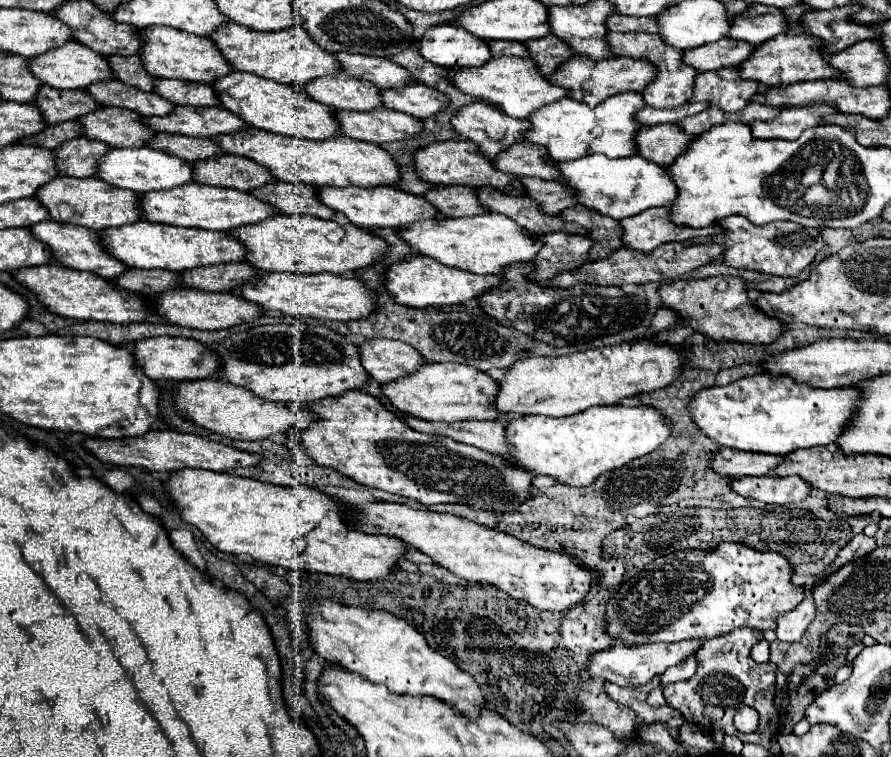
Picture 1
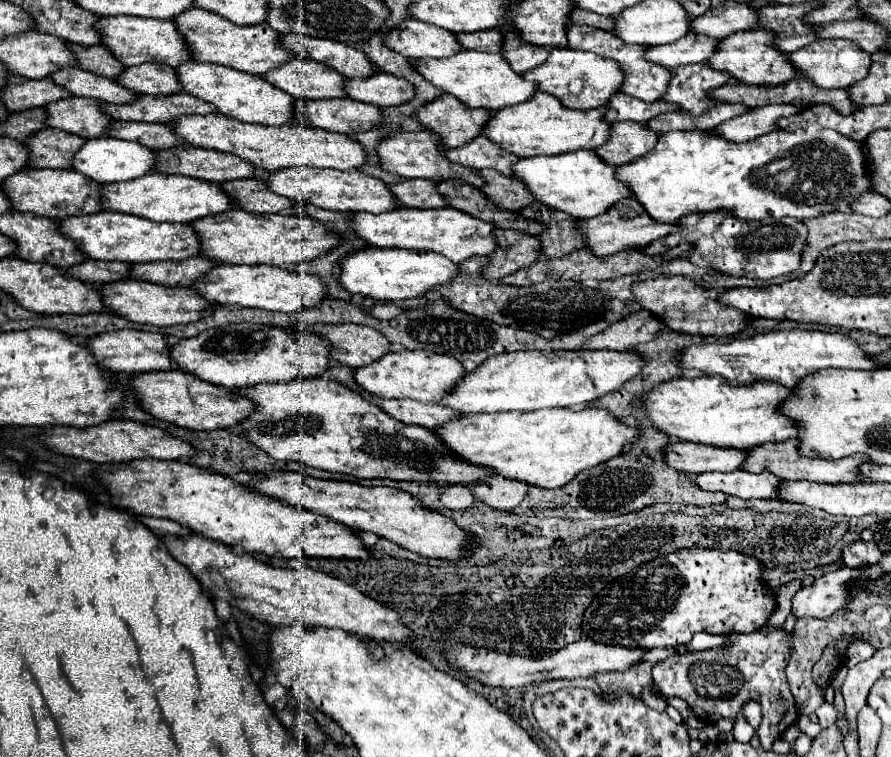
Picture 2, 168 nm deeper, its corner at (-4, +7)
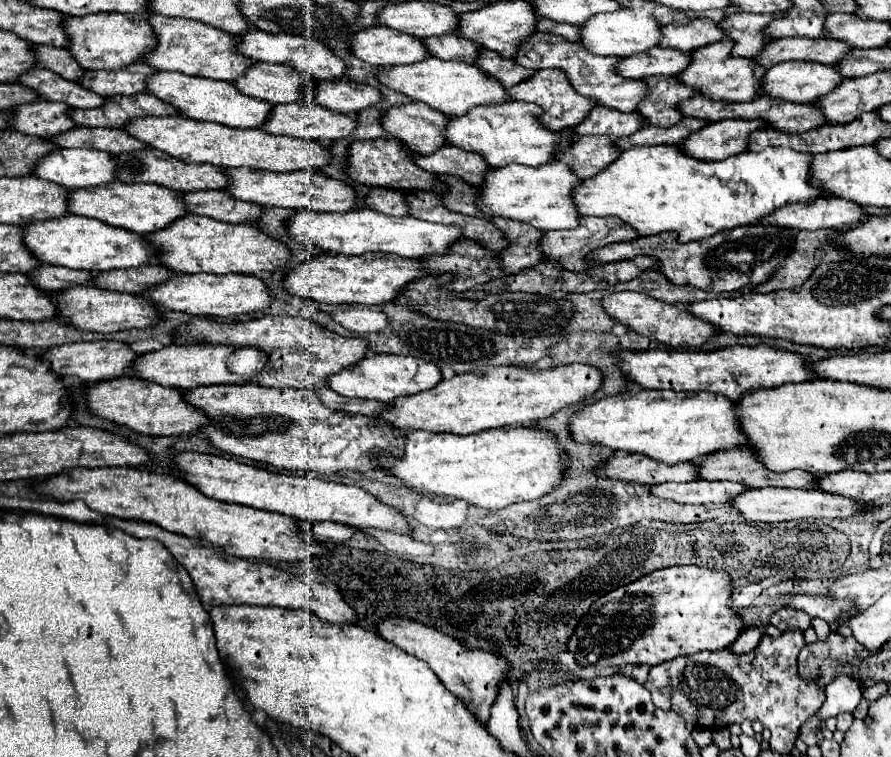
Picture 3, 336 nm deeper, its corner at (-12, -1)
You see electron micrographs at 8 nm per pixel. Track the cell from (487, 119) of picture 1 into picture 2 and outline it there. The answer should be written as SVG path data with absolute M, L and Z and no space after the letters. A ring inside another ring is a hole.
M440 95L426 107L422 107L416 117L432 133L440 135L444 147L460 147L480 135L480 125L492 117L490 109L468 109L460 105L454 97Z

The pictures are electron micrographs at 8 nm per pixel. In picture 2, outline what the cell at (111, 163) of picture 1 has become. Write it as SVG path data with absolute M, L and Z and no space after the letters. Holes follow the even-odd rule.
M100 137L100 139L88 139L80 151L74 157L72 169L78 173L98 181L98 183L120 183L120 181L132 181L136 177L144 177L152 171L156 171L156 151L148 149L146 145L124 141L124 139L110 139L110 137Z

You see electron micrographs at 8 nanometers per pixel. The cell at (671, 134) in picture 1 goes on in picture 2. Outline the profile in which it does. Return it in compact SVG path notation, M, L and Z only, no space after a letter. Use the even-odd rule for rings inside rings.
M612 123L612 137L606 145L598 147L596 153L610 165L624 165L640 159L644 153L650 153L656 147L660 133L652 133L646 125L640 123Z

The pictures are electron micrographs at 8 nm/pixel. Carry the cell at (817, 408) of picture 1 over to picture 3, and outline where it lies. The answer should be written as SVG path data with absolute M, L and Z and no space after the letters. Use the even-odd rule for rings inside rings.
M624 391L620 395L604 397L596 403L590 403L582 409L578 409L570 417L570 435L576 443L592 443L592 445L602 445L614 451L626 451L626 453L638 453L646 455L654 461L666 463L666 465L676 465L682 461L698 461L714 451L720 449L736 449L736 447L746 447L748 441L744 433L740 433L740 423L736 419L734 411L734 401L730 401L724 395L714 395L714 393L692 393L692 391Z

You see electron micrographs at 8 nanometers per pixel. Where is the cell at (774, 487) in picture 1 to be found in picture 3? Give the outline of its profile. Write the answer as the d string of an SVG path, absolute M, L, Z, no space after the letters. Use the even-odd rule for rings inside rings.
M688 481L688 483L660 483L652 485L650 493L660 499L672 499L676 503L692 505L722 505L740 495L748 487L730 481Z

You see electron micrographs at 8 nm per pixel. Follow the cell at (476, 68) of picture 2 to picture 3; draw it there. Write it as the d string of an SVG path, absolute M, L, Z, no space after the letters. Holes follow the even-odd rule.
M428 57L424 61L410 63L410 65L384 67L376 73L376 77L378 77L380 85L406 95L412 101L426 103L428 107L432 107L448 117L464 115L474 105L504 103L510 99L508 93L504 91L504 87L494 77L488 77L486 73L482 73L476 65L468 65L468 63L460 63L460 61L440 61L436 57Z

